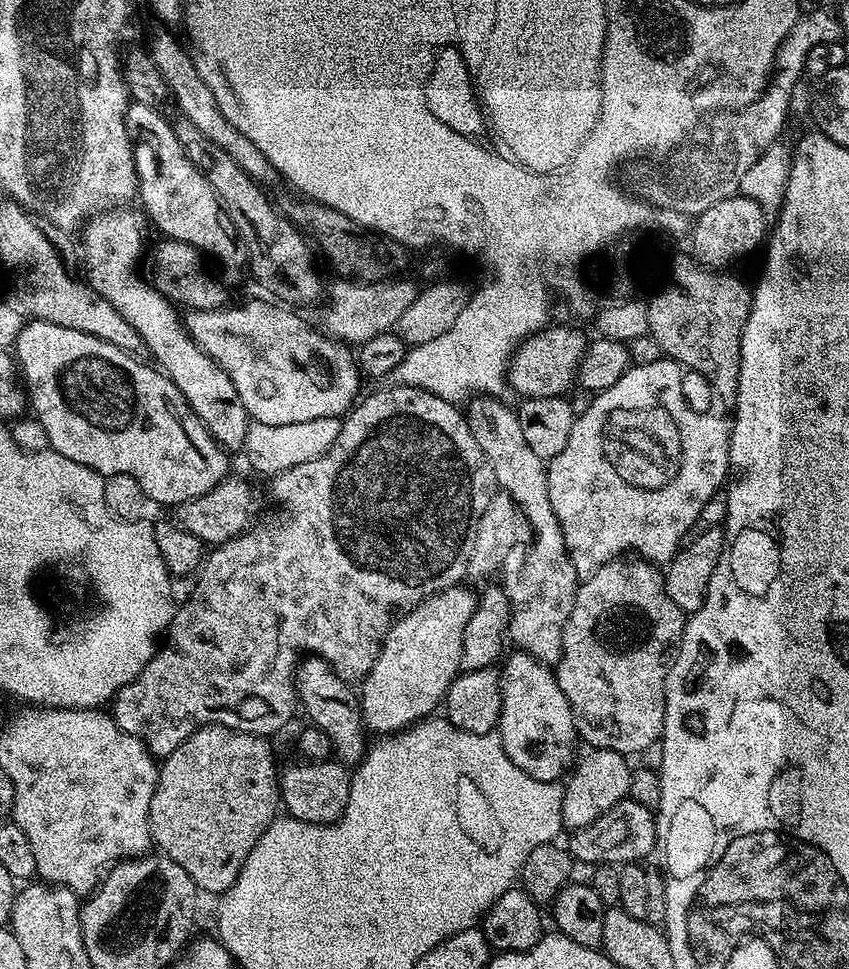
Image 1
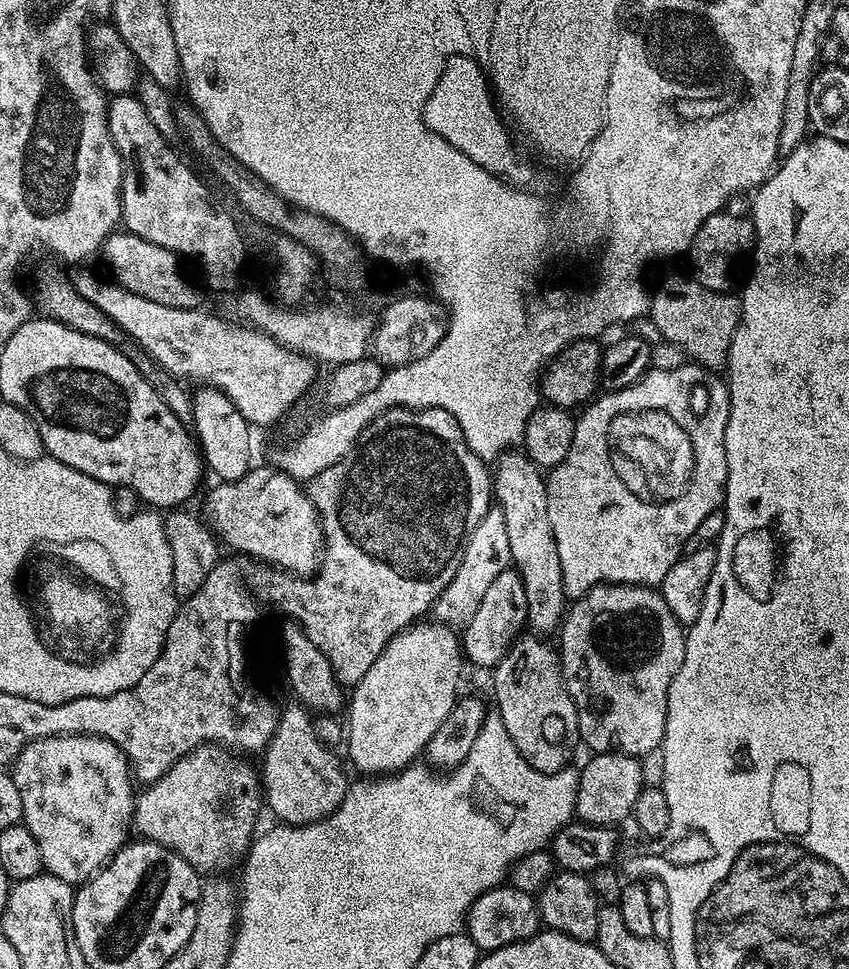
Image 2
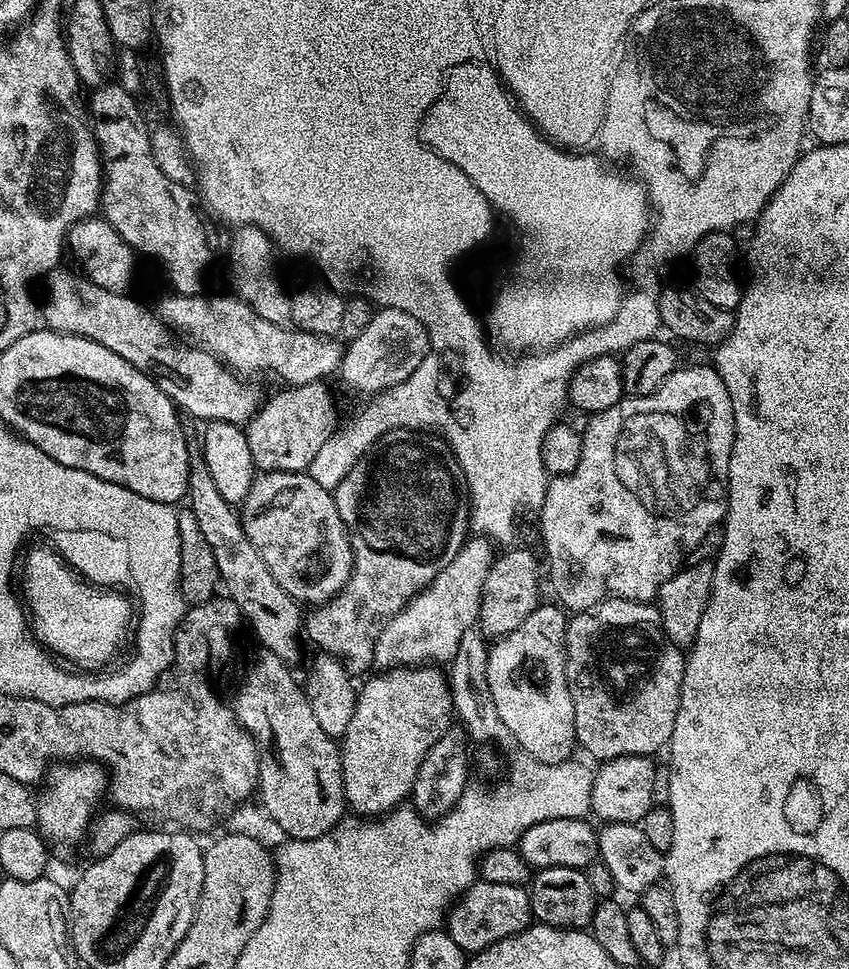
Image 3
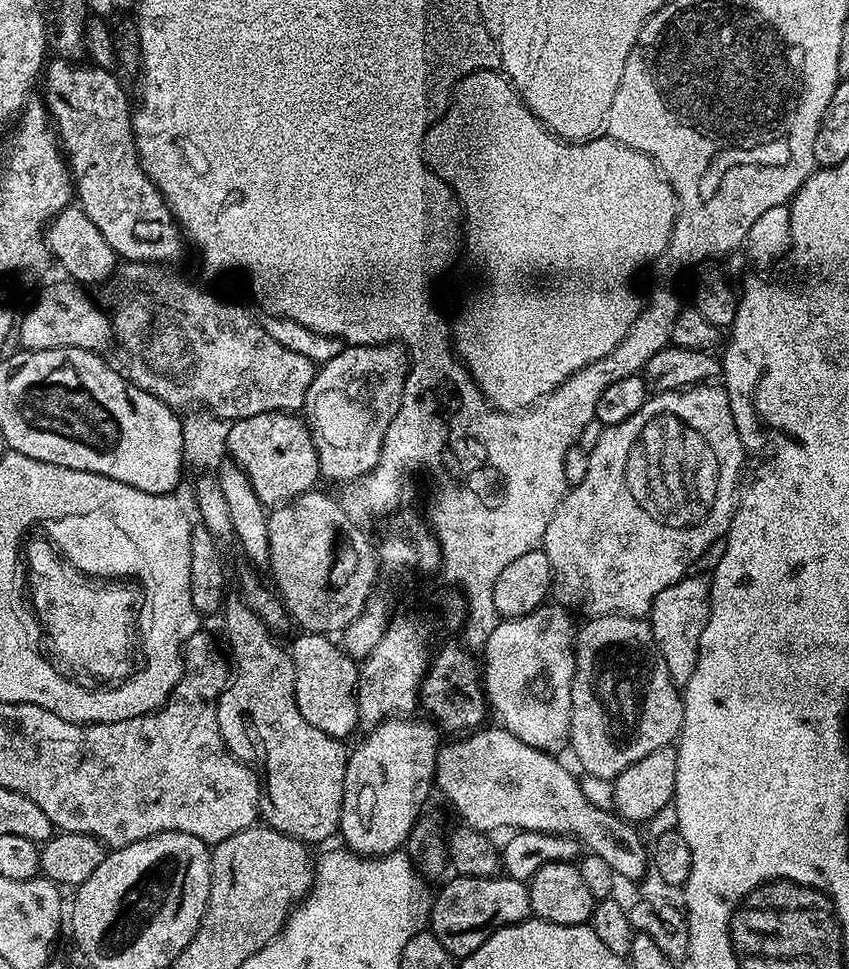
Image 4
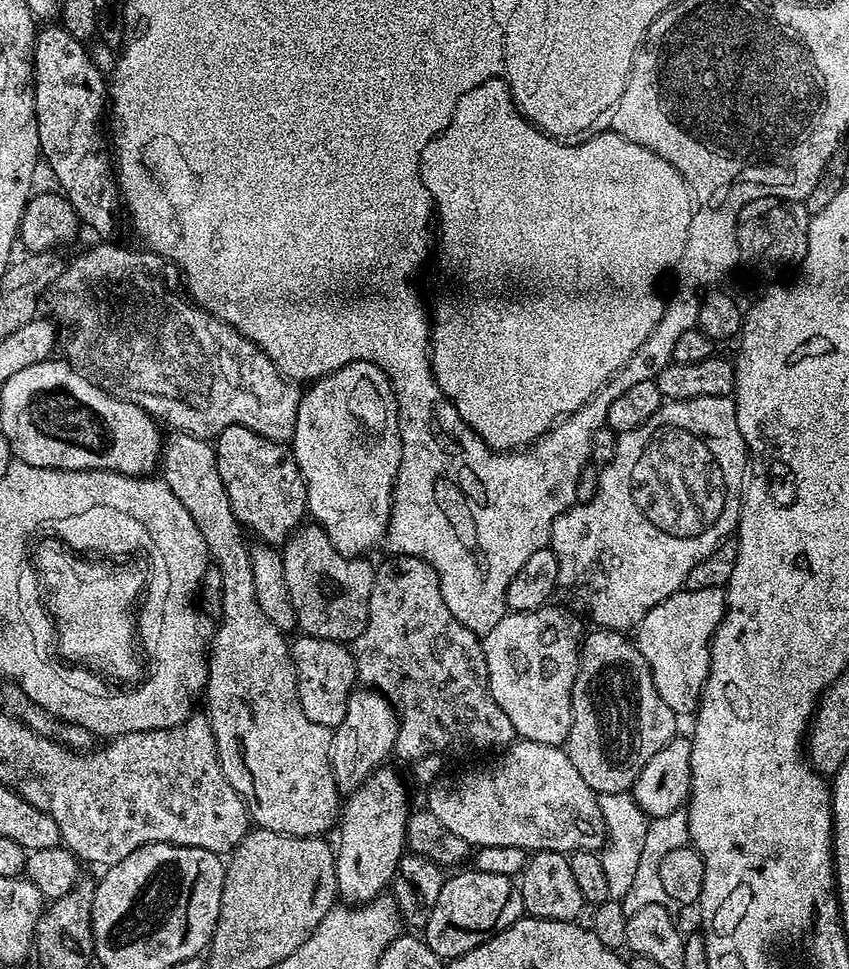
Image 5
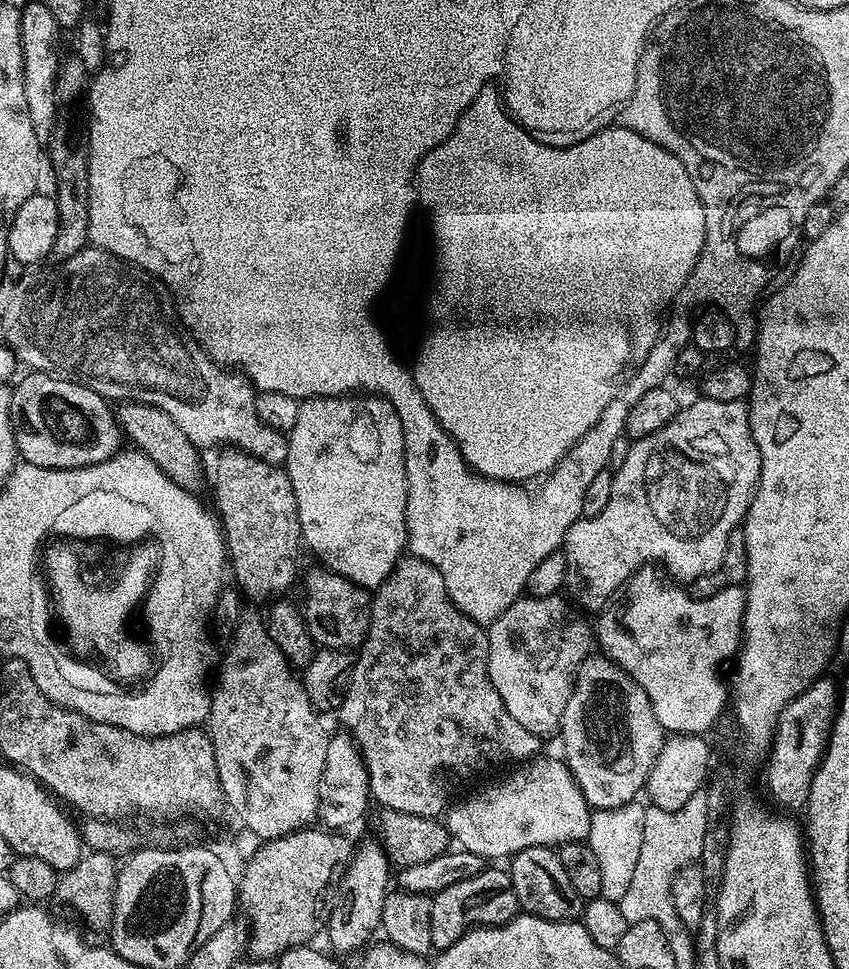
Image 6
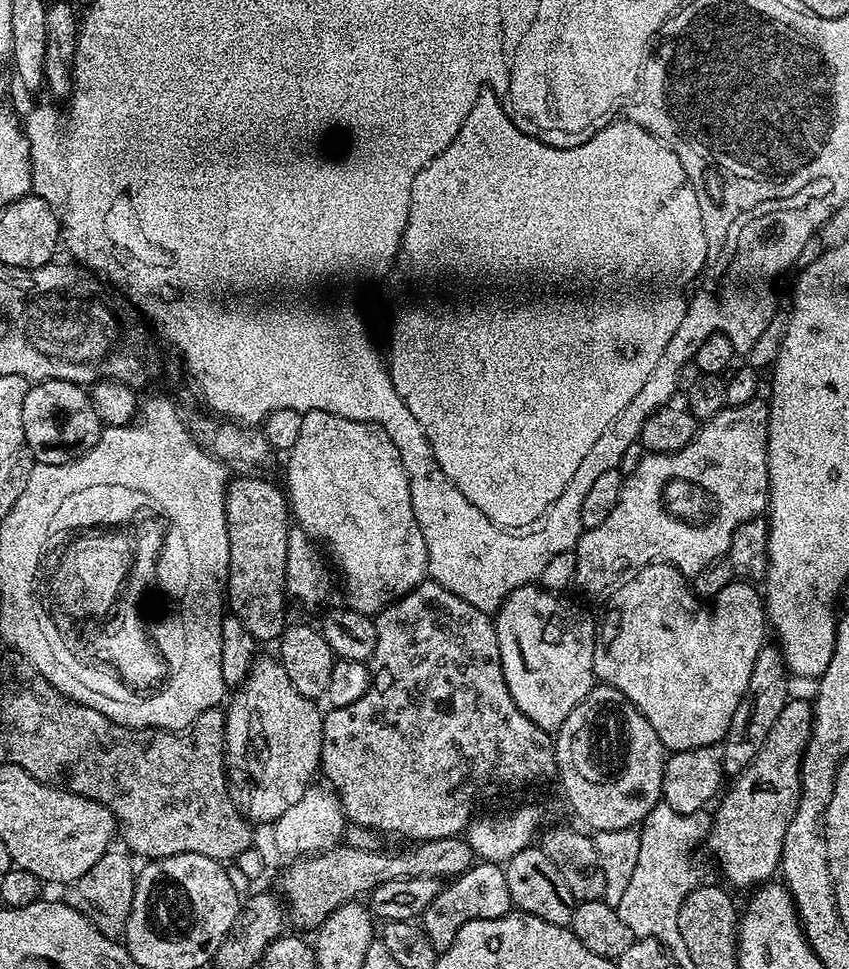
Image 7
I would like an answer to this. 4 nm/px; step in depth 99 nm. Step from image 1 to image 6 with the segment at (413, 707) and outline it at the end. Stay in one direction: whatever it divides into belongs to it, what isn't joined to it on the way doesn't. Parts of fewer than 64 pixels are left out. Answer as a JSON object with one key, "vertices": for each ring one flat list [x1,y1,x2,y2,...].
{"vertices":[[379,843,364,844,361,848,359,845,353,851,344,875,340,877,340,887,336,890,332,912,326,921,328,940,338,951,352,952,360,947,363,949,373,939,372,931,380,928,382,906,386,889,389,887,388,866,390,867,388,853]]}

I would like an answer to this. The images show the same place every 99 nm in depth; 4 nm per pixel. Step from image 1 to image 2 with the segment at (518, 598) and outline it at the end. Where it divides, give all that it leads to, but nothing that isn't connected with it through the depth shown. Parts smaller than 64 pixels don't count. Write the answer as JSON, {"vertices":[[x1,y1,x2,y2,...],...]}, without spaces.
{"vertices":[[509,450,495,461,494,496,495,499,500,499,498,511,505,518,506,533,509,534,510,554,512,555,511,563,520,573,520,586,524,590,523,609,526,613,527,627,537,628,537,630,532,629,537,633,548,632,552,627,555,629,561,623,566,612,566,597,562,586,562,566,558,562,558,550,548,521,546,498,544,497,545,477,542,475,541,469,537,468,527,455,517,452]]}

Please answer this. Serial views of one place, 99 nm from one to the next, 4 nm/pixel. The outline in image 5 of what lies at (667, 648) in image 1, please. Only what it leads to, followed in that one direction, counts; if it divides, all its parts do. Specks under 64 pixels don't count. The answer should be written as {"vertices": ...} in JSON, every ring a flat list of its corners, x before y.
{"vertices":[[592,630,585,635,580,649,580,669,572,687,572,725,566,741,566,751,582,774,586,785,597,794,602,792,627,792,638,778,642,766,662,750,677,735,677,713,662,702,652,681,646,658,620,630]]}

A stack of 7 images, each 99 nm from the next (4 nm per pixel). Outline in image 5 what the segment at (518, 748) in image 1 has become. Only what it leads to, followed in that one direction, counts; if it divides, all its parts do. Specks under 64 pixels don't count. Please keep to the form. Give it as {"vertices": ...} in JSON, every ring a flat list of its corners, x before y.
{"vertices":[[545,606,533,612,509,611,482,638,484,657,488,667,488,689,494,702,502,706,506,718,514,726,516,736,536,743,563,745,570,734,572,725,572,687,580,669,580,649,582,647,581,621,575,612,567,607]]}

